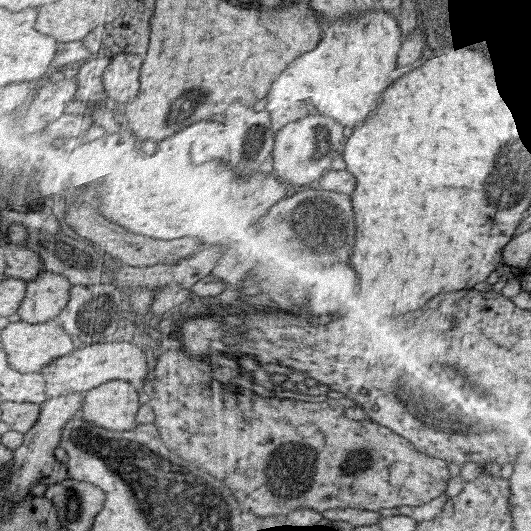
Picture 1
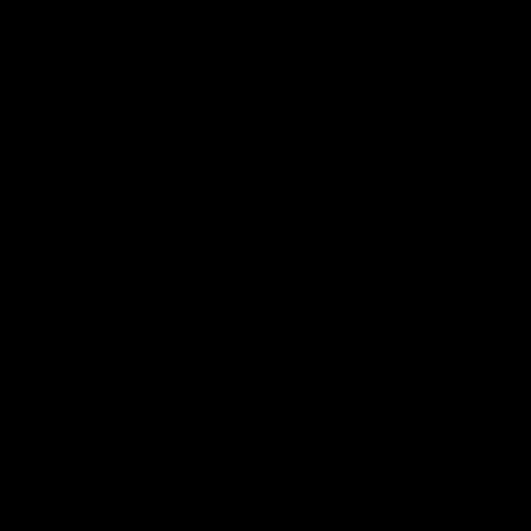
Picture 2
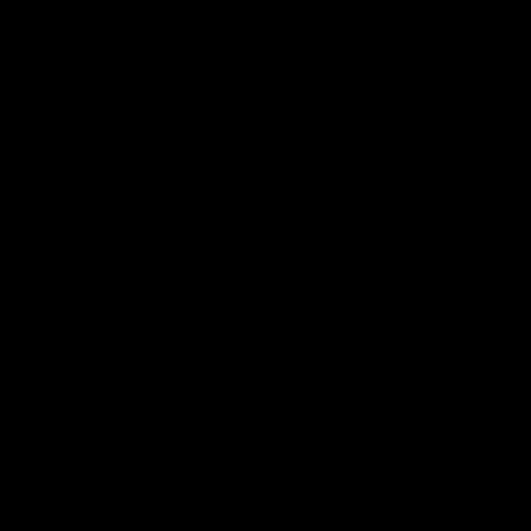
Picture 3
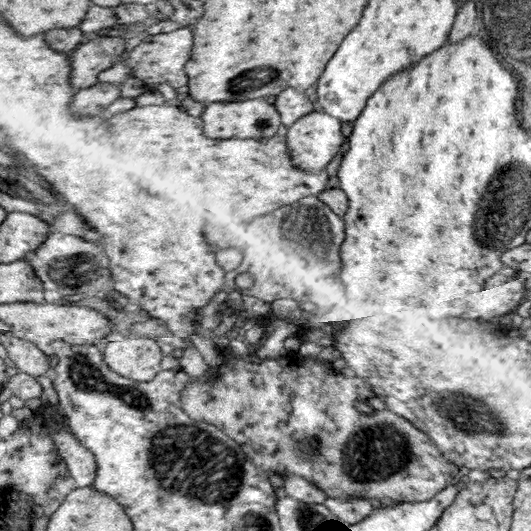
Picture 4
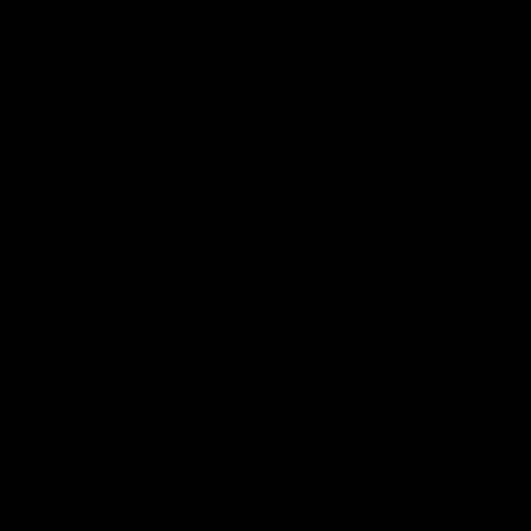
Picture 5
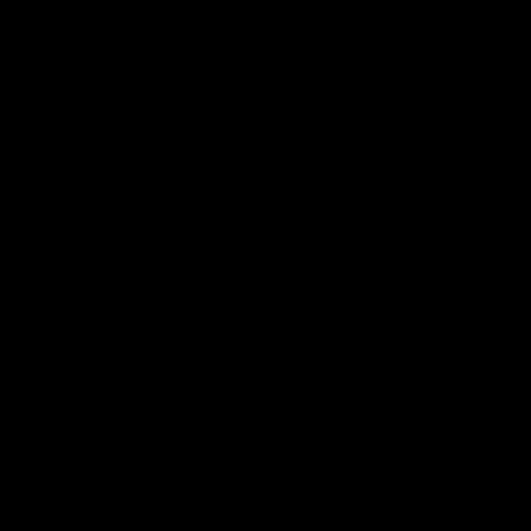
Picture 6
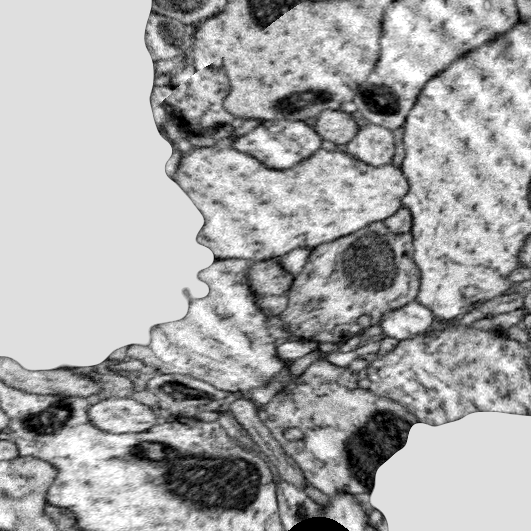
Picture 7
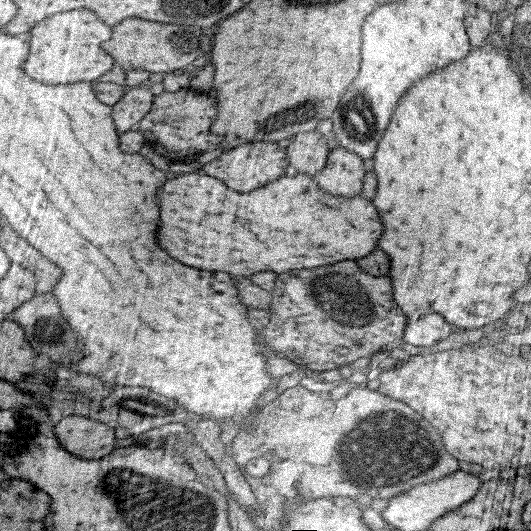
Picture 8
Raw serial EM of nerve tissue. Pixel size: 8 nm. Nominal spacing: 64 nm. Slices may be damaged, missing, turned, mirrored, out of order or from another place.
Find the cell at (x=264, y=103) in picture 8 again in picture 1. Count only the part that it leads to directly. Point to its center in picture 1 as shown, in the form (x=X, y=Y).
(x=222, y=23)

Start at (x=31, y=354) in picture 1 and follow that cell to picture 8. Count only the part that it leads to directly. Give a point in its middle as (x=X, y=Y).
(x=1, y=351)

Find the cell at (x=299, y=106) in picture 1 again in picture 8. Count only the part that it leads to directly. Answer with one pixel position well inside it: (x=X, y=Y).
(x=309, y=153)

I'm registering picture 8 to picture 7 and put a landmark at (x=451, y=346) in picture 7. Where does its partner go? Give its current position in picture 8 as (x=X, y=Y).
(x=467, y=356)

